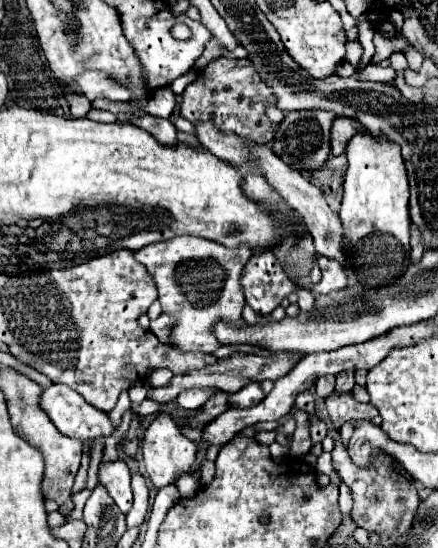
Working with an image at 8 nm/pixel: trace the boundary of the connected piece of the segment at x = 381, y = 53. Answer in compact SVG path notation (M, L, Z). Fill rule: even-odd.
M374 33L374 45L376 45L376 53L374 53L374 57L372 57L372 63L378 63L378 61L390 57L396 49L406 47L408 41L406 41L404 37L400 37L400 39L396 39L396 41L388 41L388 43L386 43L386 39L380 37L380 33Z

